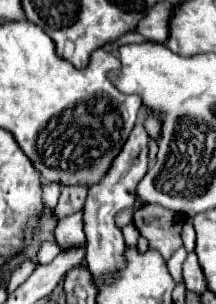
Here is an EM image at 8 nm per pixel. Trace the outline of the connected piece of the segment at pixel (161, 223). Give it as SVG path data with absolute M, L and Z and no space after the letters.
M144 205L136 209L134 227L148 241L148 247L160 251L166 261L182 247L184 217L160 205Z

